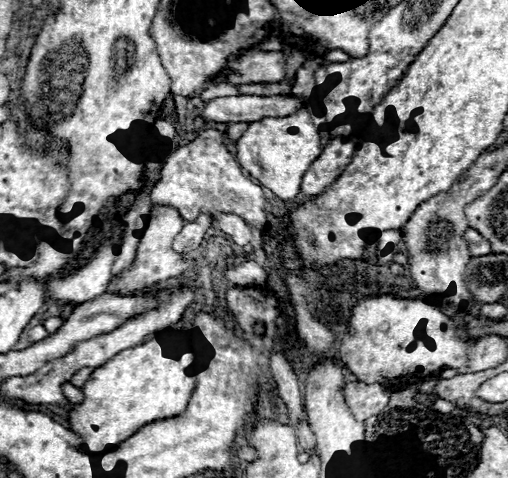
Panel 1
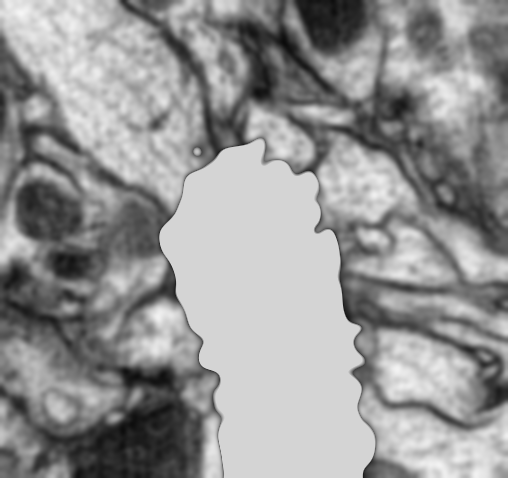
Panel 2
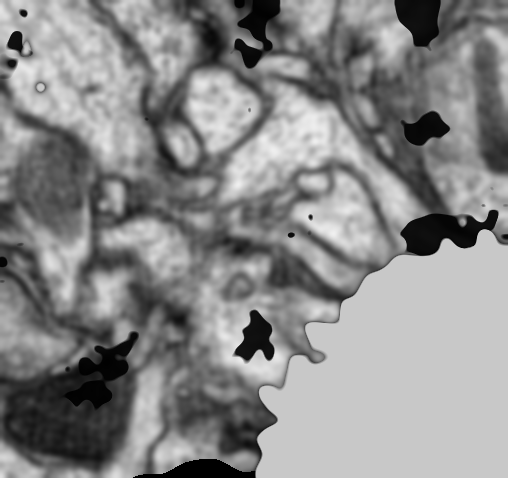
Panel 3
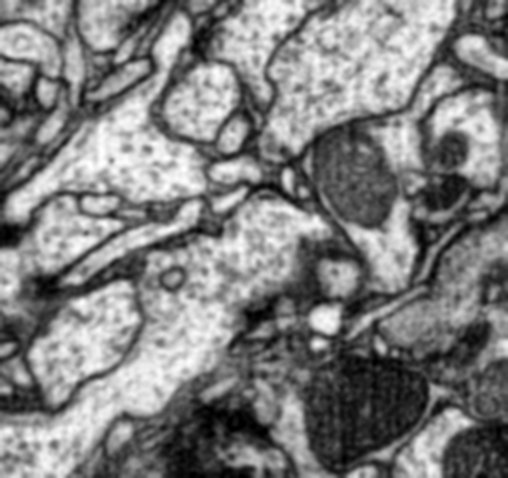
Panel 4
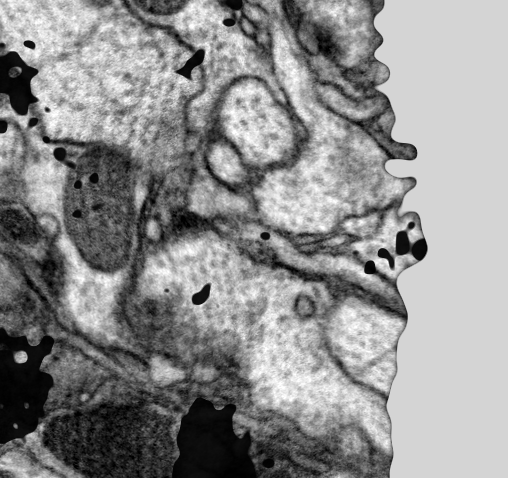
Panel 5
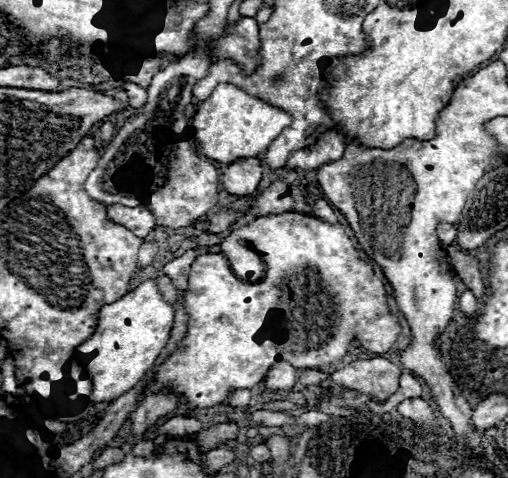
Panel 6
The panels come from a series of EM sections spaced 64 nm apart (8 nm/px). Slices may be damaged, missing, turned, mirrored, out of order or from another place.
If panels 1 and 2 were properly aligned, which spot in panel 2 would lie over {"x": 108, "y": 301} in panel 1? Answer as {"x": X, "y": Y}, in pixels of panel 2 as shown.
{"x": 457, "y": 291}

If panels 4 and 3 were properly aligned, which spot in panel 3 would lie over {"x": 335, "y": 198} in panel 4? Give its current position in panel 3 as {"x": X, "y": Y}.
{"x": 74, "y": 207}

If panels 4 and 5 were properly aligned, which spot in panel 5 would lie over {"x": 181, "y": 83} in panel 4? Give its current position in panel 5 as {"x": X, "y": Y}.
{"x": 280, "y": 106}

